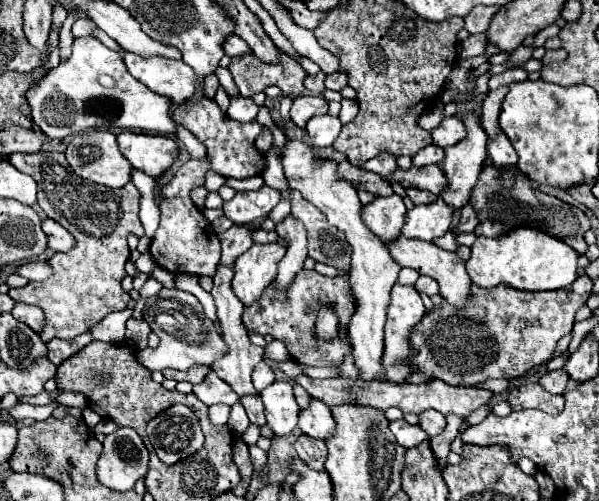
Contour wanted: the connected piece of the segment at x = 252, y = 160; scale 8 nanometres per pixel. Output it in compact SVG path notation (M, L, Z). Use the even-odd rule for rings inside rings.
M202 98L192 108L186 108L186 104L182 104L174 112L174 120L184 128L188 128L206 146L208 160L214 172L226 178L250 178L250 176L260 176L266 170L268 166L266 158L256 148L256 138L262 134L262 130L266 130L266 126L262 126L258 120L244 122L244 124L236 122L224 110L220 110L216 100L210 98Z

